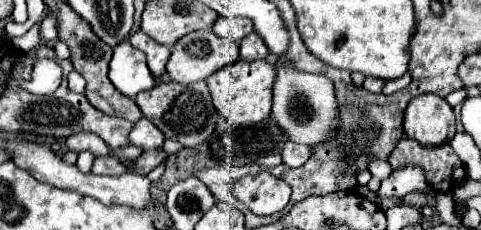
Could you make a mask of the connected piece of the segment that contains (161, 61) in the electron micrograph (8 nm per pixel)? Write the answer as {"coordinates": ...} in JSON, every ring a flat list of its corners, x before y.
{"coordinates":[[135,32,135,34,129,38,129,42,131,42,135,48,139,48,141,52,147,54,147,66,149,66,149,70,151,70,151,74,153,74,155,78,159,78,161,74,165,74,165,64,167,64,167,60,169,60,169,52,171,52,167,46,157,44,157,42,151,40,149,36,145,36,143,32]]}

